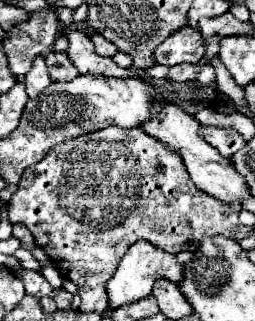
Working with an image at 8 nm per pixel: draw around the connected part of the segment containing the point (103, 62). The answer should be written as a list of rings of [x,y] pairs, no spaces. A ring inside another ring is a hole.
[[[73,30],[73,32],[65,32],[65,38],[69,38],[71,42],[67,54],[79,72],[97,72],[101,76],[117,76],[117,78],[141,78],[139,72],[119,68],[111,58],[99,56],[87,34]]]

